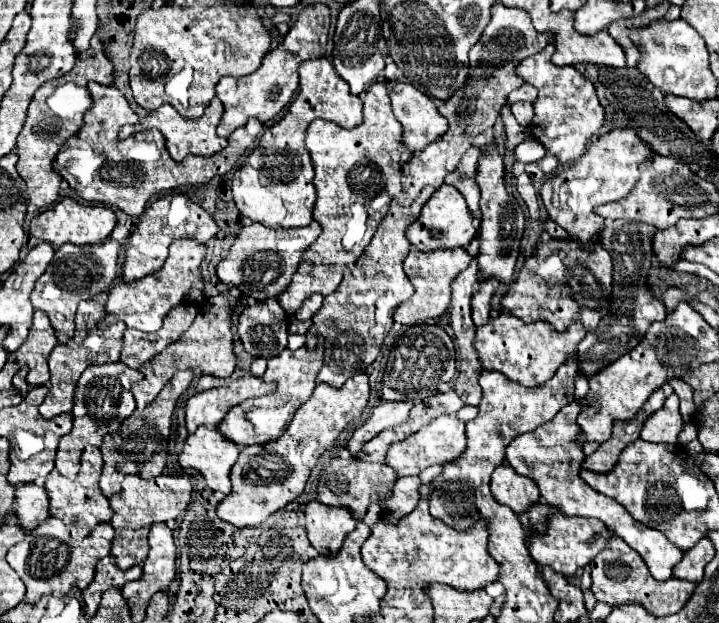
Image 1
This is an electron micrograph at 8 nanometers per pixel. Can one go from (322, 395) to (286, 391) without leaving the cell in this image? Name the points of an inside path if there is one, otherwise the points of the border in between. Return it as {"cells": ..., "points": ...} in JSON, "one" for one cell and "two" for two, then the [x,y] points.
{"cells":"two","points":[[241,448],[263,445],[278,440],[287,430],[287,426],[291,423],[295,412],[309,400],[318,383]]}

